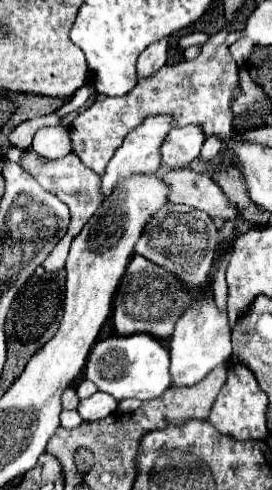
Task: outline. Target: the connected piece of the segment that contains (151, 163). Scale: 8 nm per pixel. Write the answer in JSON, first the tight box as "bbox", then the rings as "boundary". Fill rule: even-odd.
{"bbox":[102,117,172,199],"boundary":[[[148,117],[140,127],[136,127],[122,143],[122,147],[114,153],[110,159],[104,175],[102,175],[102,197],[108,199],[112,195],[112,189],[126,177],[130,175],[150,175],[160,169],[160,141],[164,141],[168,129],[172,127],[172,117]]]}

